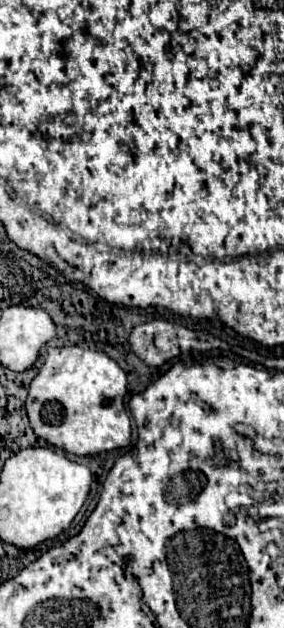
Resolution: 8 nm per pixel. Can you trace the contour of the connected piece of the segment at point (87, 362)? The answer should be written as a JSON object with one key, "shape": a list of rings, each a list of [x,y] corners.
{"shape":[[[64,346],[48,348],[40,374],[32,380],[26,412],[32,430],[56,448],[90,456],[130,444],[130,418],[124,410],[126,374],[104,352]]]}

